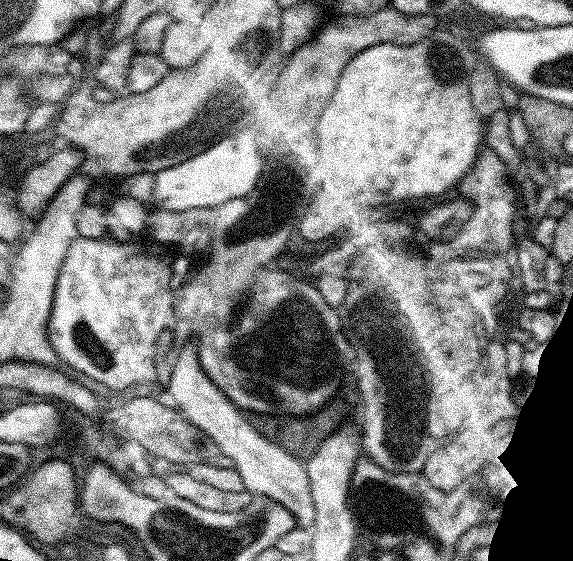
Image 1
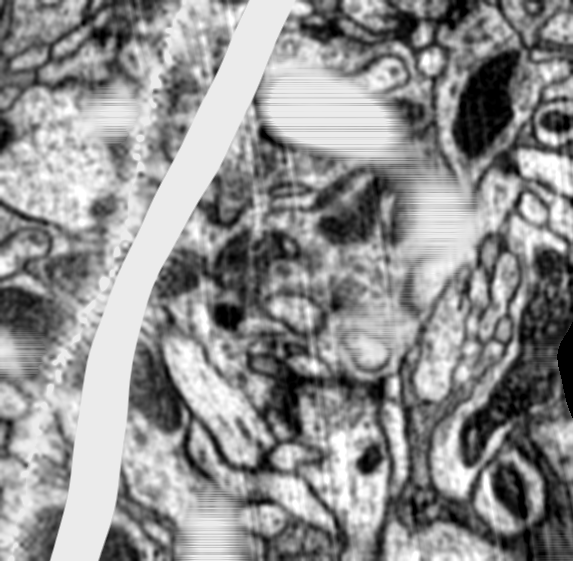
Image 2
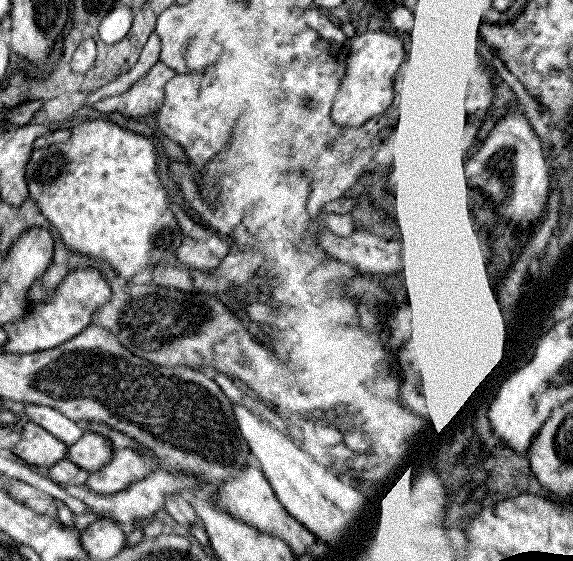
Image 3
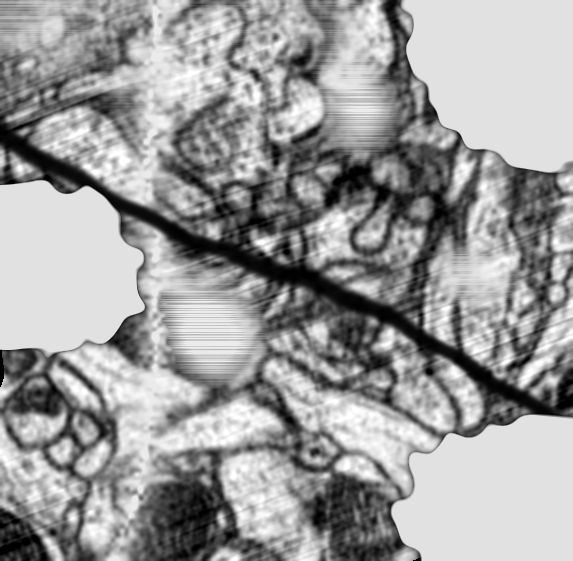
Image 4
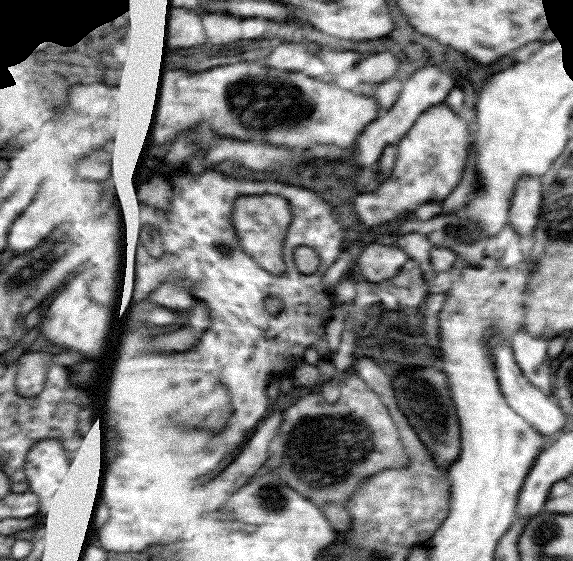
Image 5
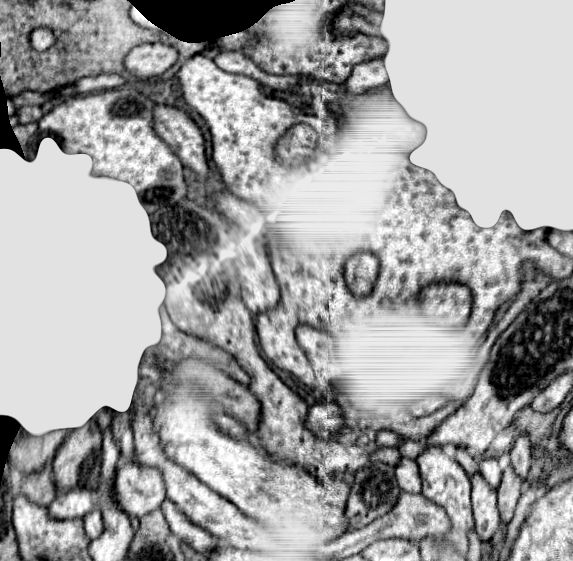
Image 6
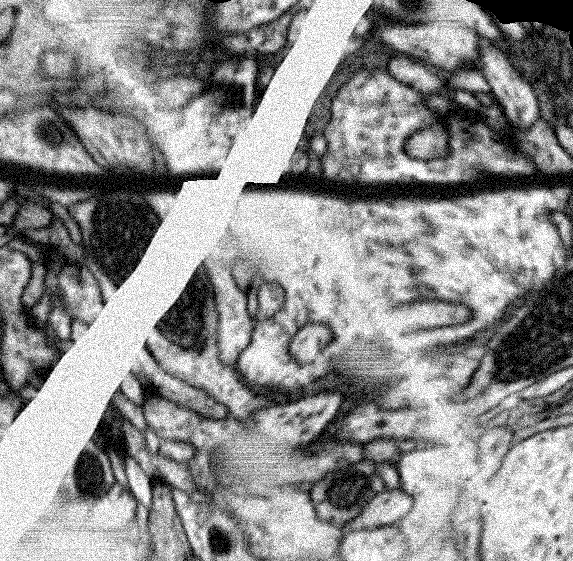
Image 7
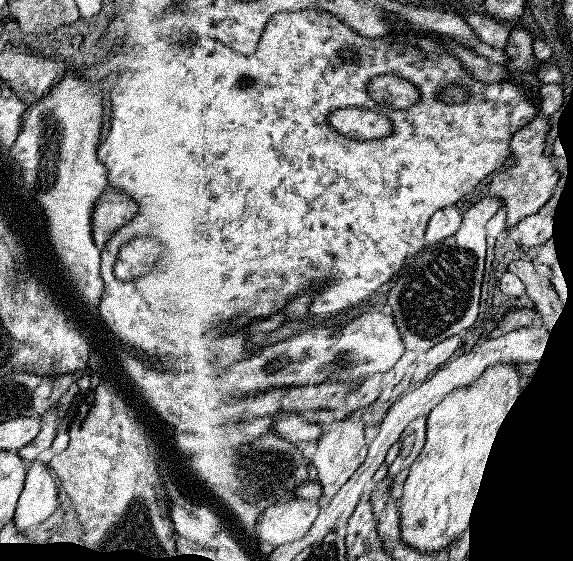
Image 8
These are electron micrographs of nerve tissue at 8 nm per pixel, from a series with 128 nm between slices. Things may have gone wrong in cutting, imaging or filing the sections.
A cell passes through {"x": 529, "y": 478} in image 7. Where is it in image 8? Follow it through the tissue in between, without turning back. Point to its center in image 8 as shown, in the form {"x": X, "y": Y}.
{"x": 455, "y": 470}

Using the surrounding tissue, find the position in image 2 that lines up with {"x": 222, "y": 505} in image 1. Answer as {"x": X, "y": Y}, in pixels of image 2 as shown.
{"x": 504, "y": 273}

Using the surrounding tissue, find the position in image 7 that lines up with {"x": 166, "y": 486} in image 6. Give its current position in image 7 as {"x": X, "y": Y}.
{"x": 153, "y": 498}

